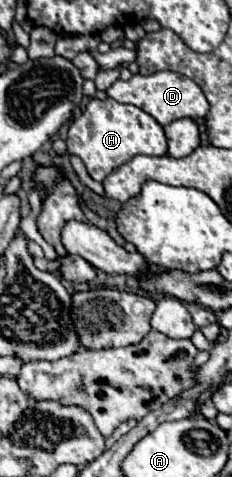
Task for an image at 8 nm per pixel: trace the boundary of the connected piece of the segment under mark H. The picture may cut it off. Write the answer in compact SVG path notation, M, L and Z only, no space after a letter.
M90 99L82 115L70 125L66 137L68 153L78 155L92 179L102 181L112 169L130 161L136 155L166 155L164 129L154 117L136 105L124 105L114 99Z

